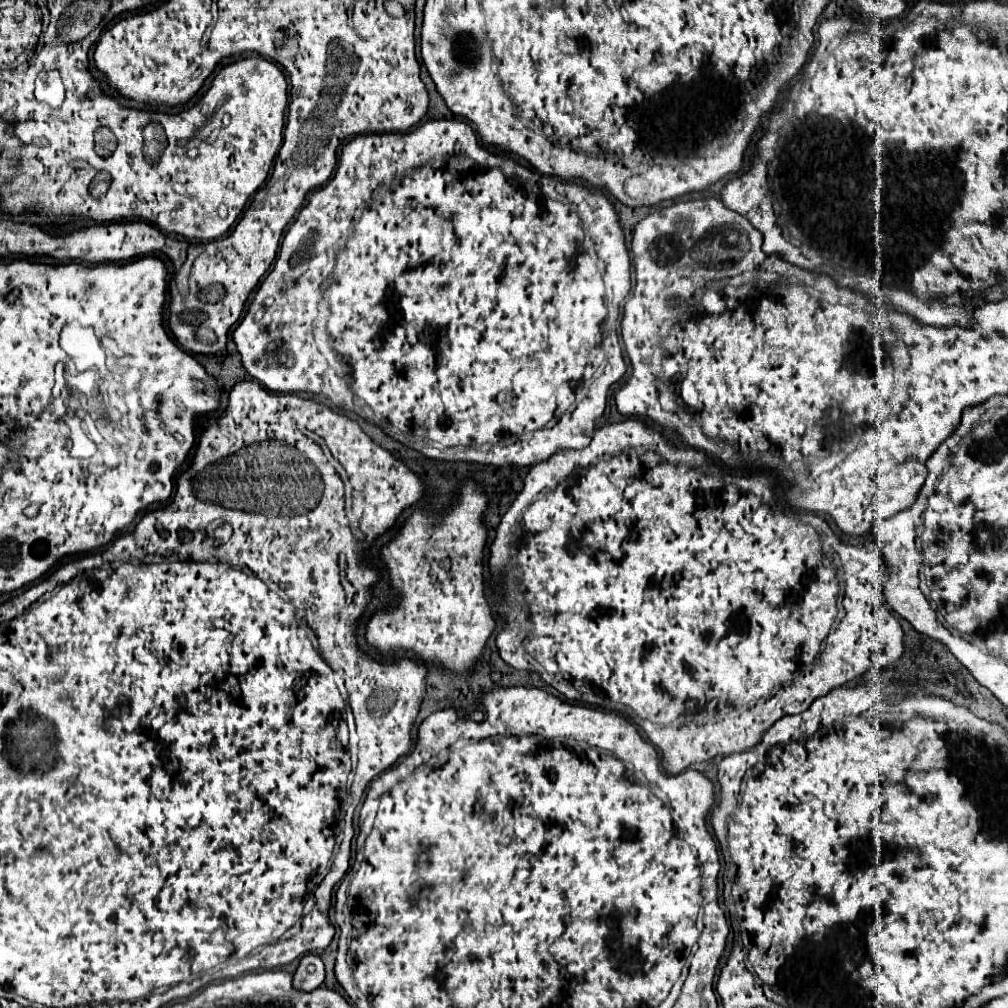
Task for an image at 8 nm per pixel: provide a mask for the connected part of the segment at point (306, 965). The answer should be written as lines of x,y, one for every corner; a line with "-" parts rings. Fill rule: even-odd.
304,955
294,973
294,987
302,991
314,991
324,983
324,963
318,955

